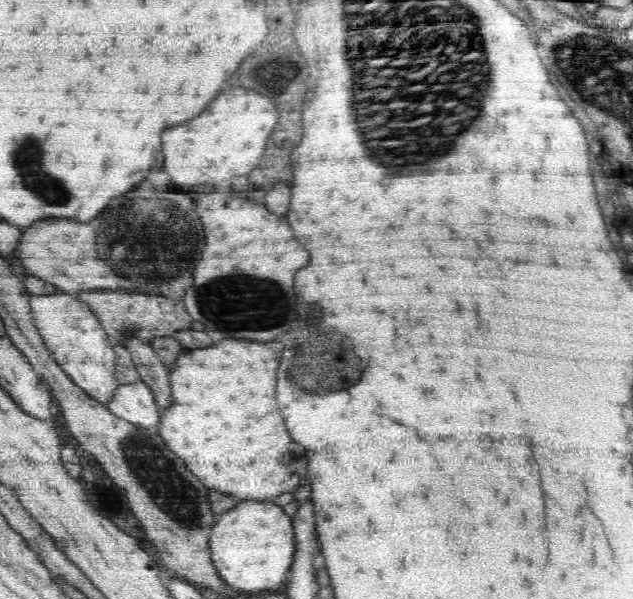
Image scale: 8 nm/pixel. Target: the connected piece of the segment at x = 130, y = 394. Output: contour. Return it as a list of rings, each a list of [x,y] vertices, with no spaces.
[[[140,379],[119,385],[105,406],[111,414],[143,428],[154,429],[159,423],[161,409],[155,403],[153,391]]]

